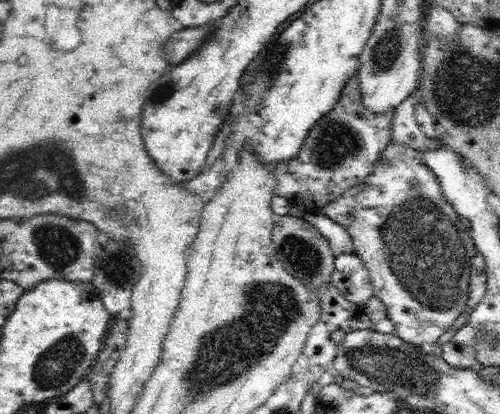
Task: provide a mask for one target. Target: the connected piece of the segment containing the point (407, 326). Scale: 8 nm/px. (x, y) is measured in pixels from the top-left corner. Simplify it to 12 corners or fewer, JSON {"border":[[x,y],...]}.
{"border":[[391,140],[320,211],[351,235],[399,338],[469,300],[470,229]]}

